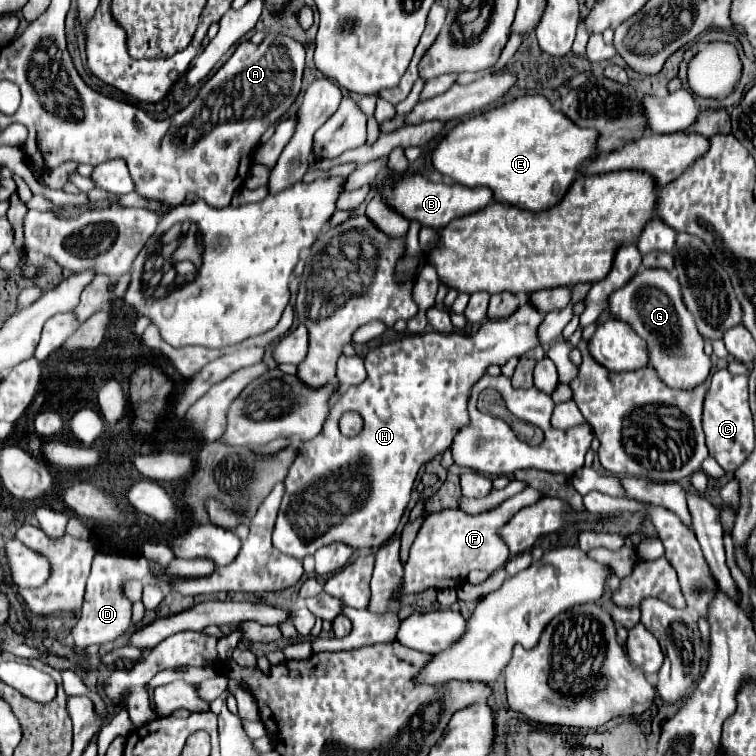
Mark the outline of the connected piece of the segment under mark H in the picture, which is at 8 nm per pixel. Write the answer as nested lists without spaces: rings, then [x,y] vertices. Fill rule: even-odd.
[[[524,303],[508,319],[484,323],[476,335],[426,331],[372,349],[364,357],[366,379],[340,397],[330,409],[322,431],[300,447],[290,465],[284,481],[286,493],[272,531],[272,545],[286,555],[304,559],[332,543],[344,543],[352,549],[378,549],[388,543],[410,501],[412,485],[422,463],[426,465],[442,455],[450,447],[456,429],[470,425],[466,401],[472,385],[486,375],[490,365],[502,367],[510,357],[520,357],[542,345],[538,339],[538,327],[543,319],[542,313]],[[344,411],[358,411],[364,417],[364,429],[360,435],[344,437],[340,433],[338,415]]]

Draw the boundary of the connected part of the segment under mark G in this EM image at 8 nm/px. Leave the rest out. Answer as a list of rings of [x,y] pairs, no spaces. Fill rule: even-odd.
[[[640,269],[624,287],[614,291],[608,297],[608,313],[624,323],[630,323],[630,327],[646,341],[648,349],[648,367],[656,371],[656,375],[672,389],[696,389],[706,383],[706,379],[712,373],[712,361],[704,353],[704,339],[700,331],[696,329],[694,317],[688,311],[688,307],[682,301],[680,281],[678,277],[668,269]]]

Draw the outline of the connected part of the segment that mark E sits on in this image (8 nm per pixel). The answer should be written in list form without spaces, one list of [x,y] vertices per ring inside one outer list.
[[[524,95],[506,101],[504,105],[492,107],[476,117],[460,121],[432,151],[432,165],[438,173],[450,177],[454,183],[464,187],[488,187],[492,199],[504,205],[514,205],[526,211],[540,211],[552,207],[556,199],[570,187],[578,169],[590,161],[596,153],[596,131],[574,125],[566,115],[554,111],[546,97]]]

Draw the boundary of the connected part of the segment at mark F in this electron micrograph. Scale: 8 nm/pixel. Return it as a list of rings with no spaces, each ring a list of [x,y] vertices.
[[[526,487],[522,493],[506,499],[496,509],[490,509],[478,515],[468,515],[460,509],[442,509],[442,511],[426,515],[418,531],[418,537],[412,543],[410,559],[404,565],[404,587],[400,595],[420,593],[426,587],[434,587],[438,591],[456,587],[460,581],[466,579],[466,575],[472,569],[494,573],[496,569],[504,567],[510,553],[506,551],[506,545],[502,543],[502,539],[498,539],[496,529],[502,527],[502,523],[506,523],[518,509],[530,503],[536,503],[540,497],[542,497],[540,491]]]

